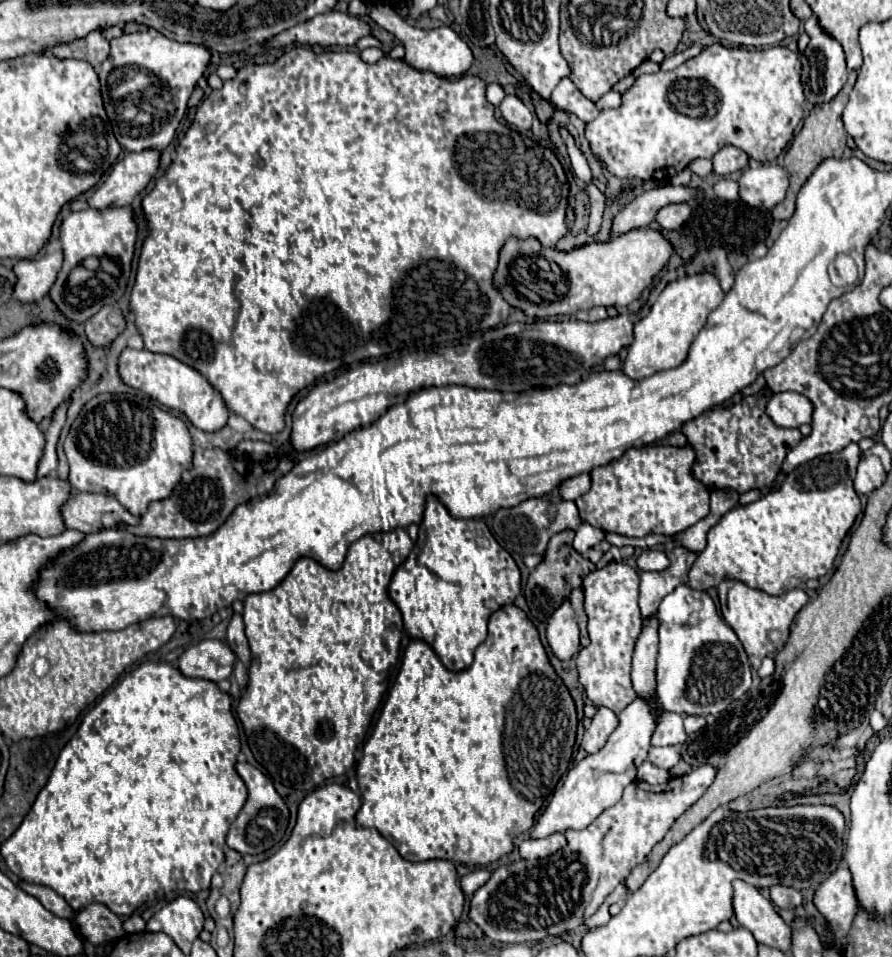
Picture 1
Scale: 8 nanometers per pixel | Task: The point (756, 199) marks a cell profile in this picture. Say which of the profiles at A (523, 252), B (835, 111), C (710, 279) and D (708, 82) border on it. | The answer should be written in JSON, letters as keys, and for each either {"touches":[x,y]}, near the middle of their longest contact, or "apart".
{"A":"apart","B":{"touches":[787,187]},"C":"apart","D":{"touches":[760,161]}}

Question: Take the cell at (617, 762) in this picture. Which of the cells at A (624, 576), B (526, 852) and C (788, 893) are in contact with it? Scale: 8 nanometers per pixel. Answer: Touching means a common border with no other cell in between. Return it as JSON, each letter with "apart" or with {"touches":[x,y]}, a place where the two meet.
{"A":{"touches":[627,705]},"B":{"touches":[544,837]},"C":"apart"}

